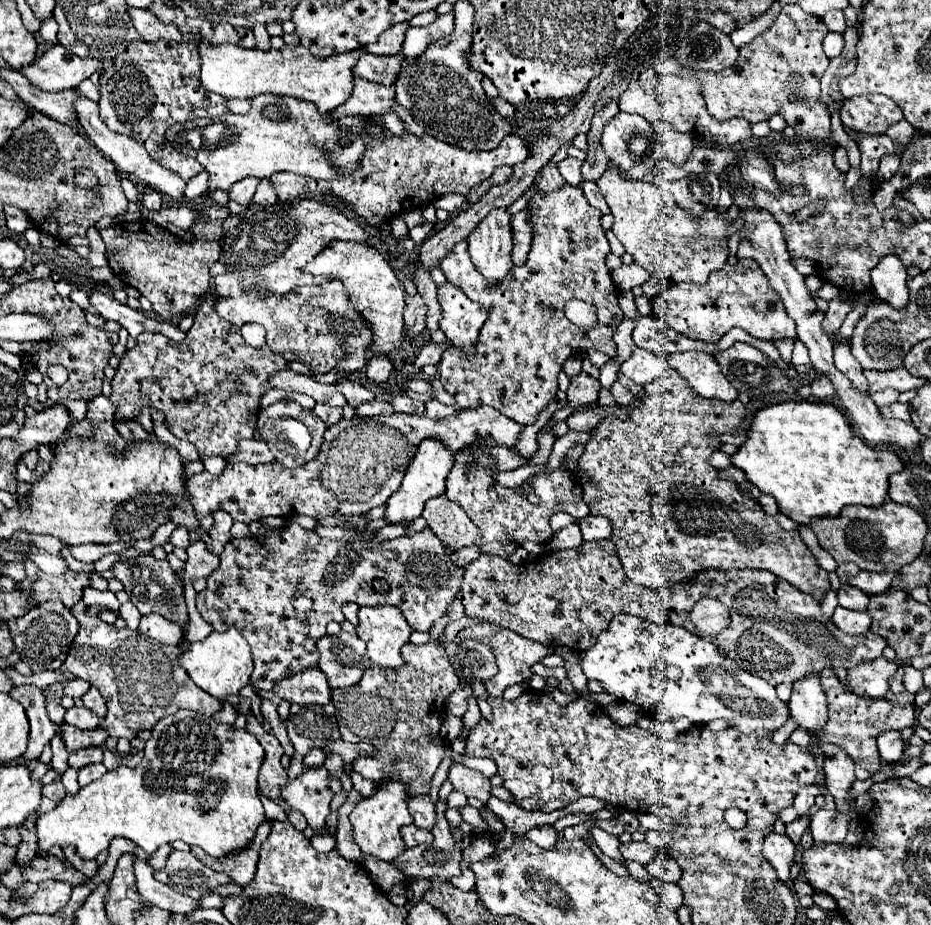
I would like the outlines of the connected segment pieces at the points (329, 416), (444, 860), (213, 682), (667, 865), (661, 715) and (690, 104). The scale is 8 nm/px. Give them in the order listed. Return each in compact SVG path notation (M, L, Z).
M316 405L312 411L314 411L314 415L316 415L316 417L320 417L320 419L326 423L326 427L332 427L334 423L338 423L338 421L342 419L342 409L338 409L338 407Z
M438 801L438 827L434 841L430 845L418 845L412 849L406 849L400 853L394 861L390 861L396 869L402 871L406 879L426 877L426 879L452 879L462 875L460 859L462 851L454 843L450 835L450 825L444 817L444 811L448 809L446 803Z
M230 627L228 631L212 631L204 641L190 643L188 649L178 657L190 679L208 695L224 701L228 695L240 695L240 689L248 685L252 673L252 655L246 639Z
M658 853L658 855L654 857L654 861L650 861L650 863L646 865L646 871L648 871L652 877L658 877L658 879L668 881L668 883L678 883L678 879L682 877L678 863L676 863L672 857L664 857L664 853Z
M614 615L606 633L598 635L598 641L590 651L581 652L582 671L586 679L602 681L604 689L610 695L616 695L622 701L640 705L640 709L658 719L688 717L692 723L708 723L712 719L724 719L738 733L752 733L756 737L770 737L778 731L790 717L786 701L780 701L776 689L758 675L750 675L744 669L732 665L732 659L716 649L714 643L702 639L682 627L674 625L654 625L634 615Z
M660 75L654 91L646 91L640 81L630 83L630 87L620 97L620 111L638 113L638 115L646 117L650 123L676 121L676 129L684 131L684 133L692 133L692 137L696 139L696 145L700 145L700 147L722 149L722 147L730 147L730 145L742 143L752 137L750 123L746 119L734 117L730 121L716 121L714 117L710 117L696 79L682 79L676 75Z

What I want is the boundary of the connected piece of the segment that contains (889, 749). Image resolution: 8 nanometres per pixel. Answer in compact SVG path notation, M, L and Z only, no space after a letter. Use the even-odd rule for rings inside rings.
M886 731L878 737L878 751L880 751L880 757L882 761L886 763L894 763L902 757L904 753L904 743L900 739L900 733L898 731Z

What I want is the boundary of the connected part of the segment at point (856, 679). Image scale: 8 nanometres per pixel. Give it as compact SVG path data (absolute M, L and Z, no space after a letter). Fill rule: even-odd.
M878 657L870 663L858 665L848 673L850 689L864 699L880 699L890 691L890 679L898 669L896 661L888 661L886 657Z

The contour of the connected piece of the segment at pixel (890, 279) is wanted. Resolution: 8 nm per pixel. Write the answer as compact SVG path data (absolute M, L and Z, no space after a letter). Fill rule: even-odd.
M886 257L872 271L874 297L890 303L894 309L902 311L908 305L908 285L906 285L906 267L898 257Z

